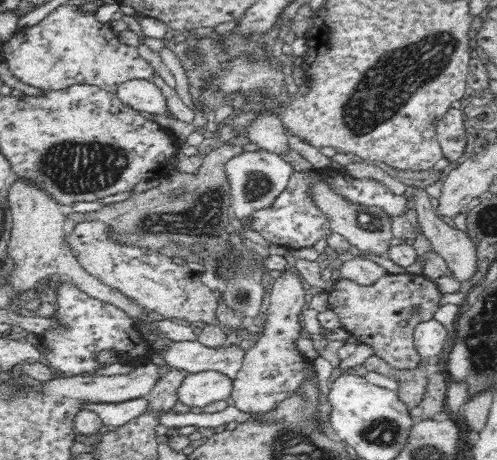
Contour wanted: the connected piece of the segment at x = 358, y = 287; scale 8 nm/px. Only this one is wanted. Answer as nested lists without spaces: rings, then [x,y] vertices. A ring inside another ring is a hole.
[[[389,274],[374,284],[360,284],[354,280],[340,278],[333,284],[329,293],[327,306],[340,317],[343,328],[351,333],[360,344],[372,345],[378,349],[377,356],[387,360],[392,366],[400,369],[414,368],[421,360],[419,352],[416,351],[413,330],[420,322],[430,320],[438,309],[438,300],[441,292],[432,280],[424,275],[418,274]],[[406,320],[407,325],[401,326],[400,322]]]

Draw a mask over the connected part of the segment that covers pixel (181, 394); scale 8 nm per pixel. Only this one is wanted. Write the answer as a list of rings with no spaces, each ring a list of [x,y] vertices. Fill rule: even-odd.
[[[202,371],[198,374],[186,374],[176,388],[176,402],[184,406],[199,406],[227,399],[232,390],[233,382],[228,377],[214,371]]]

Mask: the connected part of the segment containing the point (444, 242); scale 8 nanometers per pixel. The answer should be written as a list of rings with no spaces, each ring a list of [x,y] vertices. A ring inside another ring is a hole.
[[[412,184],[412,186],[407,187],[406,193],[409,197],[410,207],[416,209],[416,216],[418,216],[421,232],[430,241],[431,248],[442,256],[446,261],[448,269],[453,273],[453,277],[460,283],[469,280],[475,274],[477,268],[474,242],[467,236],[466,232],[448,227],[446,223],[442,222],[441,218],[434,213],[431,202],[432,198],[430,198],[430,194],[426,192],[425,188]]]

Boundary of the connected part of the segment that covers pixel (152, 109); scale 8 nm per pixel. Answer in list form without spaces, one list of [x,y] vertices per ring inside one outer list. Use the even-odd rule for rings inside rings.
[[[134,79],[122,82],[116,88],[114,96],[120,102],[148,117],[156,115],[174,118],[174,115],[168,109],[166,96],[152,83],[152,80]]]

